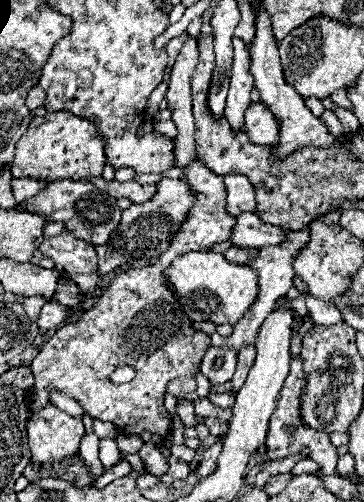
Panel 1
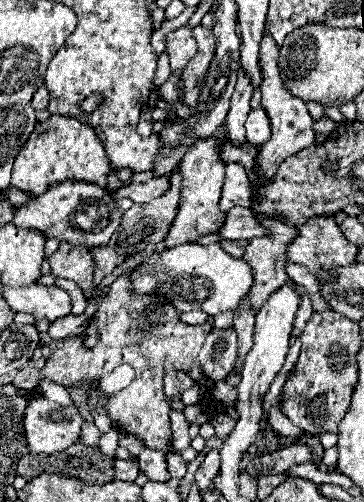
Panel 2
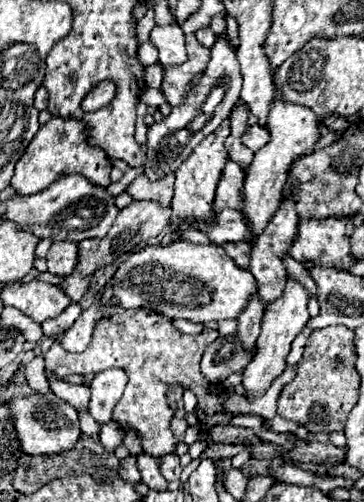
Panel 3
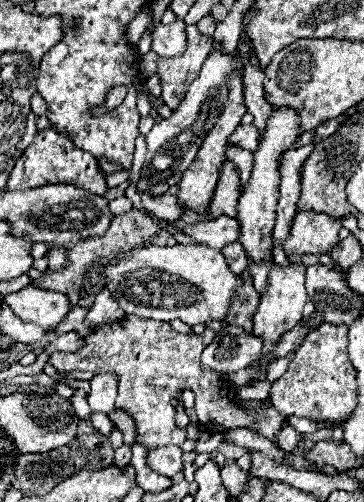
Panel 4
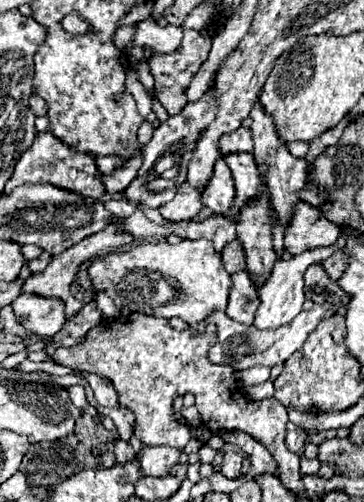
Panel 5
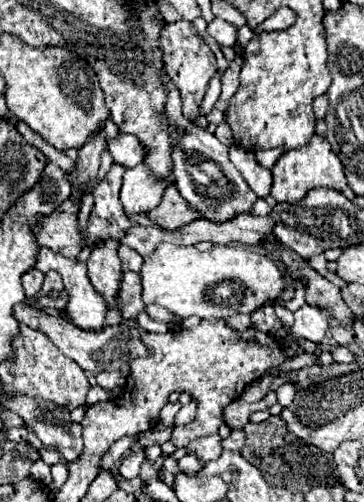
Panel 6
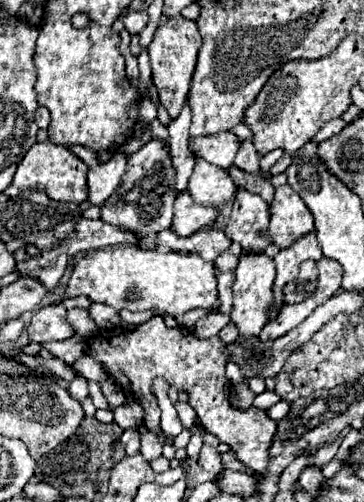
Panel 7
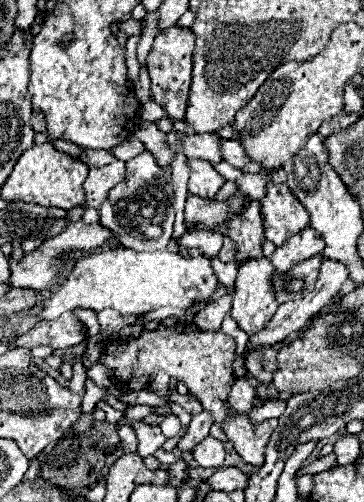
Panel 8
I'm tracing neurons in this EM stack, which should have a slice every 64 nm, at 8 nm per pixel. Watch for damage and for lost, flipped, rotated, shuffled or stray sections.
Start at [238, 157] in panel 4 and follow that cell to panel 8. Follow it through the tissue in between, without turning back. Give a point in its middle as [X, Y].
[246, 231]

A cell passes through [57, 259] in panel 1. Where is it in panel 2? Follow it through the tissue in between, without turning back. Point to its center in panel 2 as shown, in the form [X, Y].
[72, 263]

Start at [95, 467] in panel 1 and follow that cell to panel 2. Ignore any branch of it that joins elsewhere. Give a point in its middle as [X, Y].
[91, 433]

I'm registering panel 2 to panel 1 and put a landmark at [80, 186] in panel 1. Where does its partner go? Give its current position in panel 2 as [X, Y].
[83, 191]

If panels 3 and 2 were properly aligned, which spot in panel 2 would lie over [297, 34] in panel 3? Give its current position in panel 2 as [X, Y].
[287, 25]

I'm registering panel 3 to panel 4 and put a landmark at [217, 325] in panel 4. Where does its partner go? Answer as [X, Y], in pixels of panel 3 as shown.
[220, 324]

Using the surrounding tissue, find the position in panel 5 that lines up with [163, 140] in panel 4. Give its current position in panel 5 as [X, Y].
[165, 142]

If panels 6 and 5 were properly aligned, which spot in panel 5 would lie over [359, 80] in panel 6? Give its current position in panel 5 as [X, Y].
[0, 86]

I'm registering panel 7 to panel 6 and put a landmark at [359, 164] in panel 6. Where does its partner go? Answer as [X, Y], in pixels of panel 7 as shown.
[2, 163]

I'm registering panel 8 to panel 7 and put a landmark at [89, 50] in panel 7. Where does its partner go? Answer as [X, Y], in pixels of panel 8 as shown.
[88, 54]

